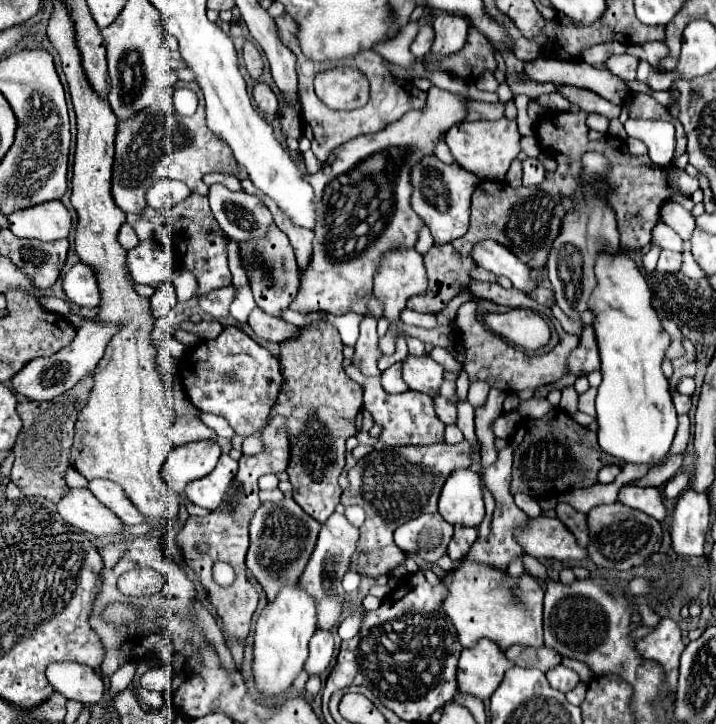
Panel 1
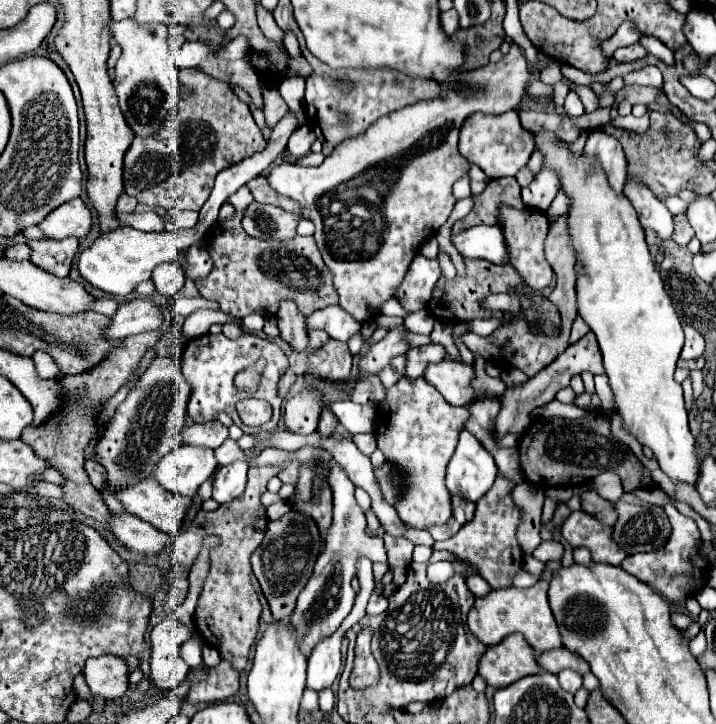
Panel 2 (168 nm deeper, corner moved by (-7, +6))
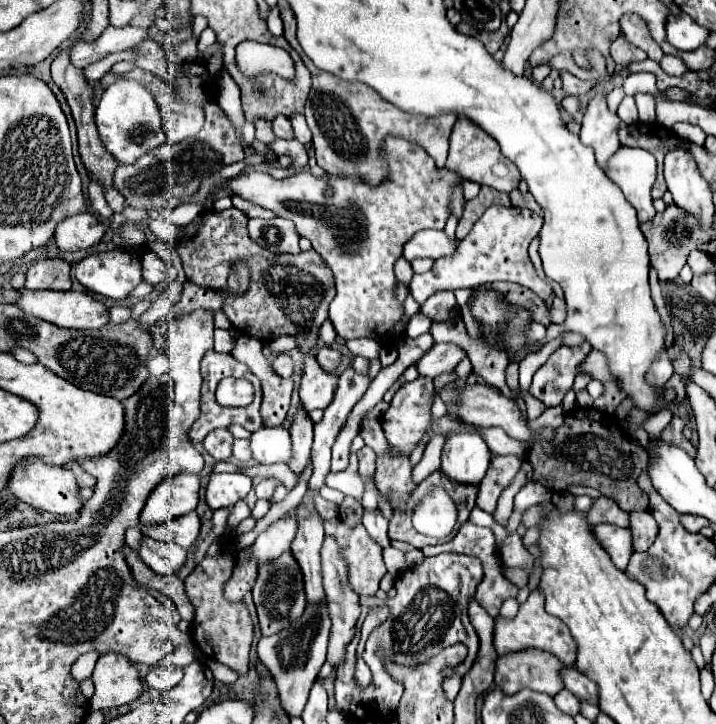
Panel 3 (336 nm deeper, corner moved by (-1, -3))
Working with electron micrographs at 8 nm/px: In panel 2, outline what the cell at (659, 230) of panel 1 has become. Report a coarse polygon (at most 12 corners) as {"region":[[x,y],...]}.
{"region":[[626,178],[624,194],[644,228],[672,236],[672,214],[638,180]]}

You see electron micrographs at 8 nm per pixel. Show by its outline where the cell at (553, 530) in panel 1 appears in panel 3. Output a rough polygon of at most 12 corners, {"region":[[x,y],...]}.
{"region":[[600,523],[590,527],[618,569],[632,555],[630,529]]}

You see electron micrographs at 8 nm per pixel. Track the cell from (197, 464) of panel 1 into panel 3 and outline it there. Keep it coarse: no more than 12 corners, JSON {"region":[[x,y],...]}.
{"region":[[200,477],[152,489],[140,525],[168,523],[198,505]]}

